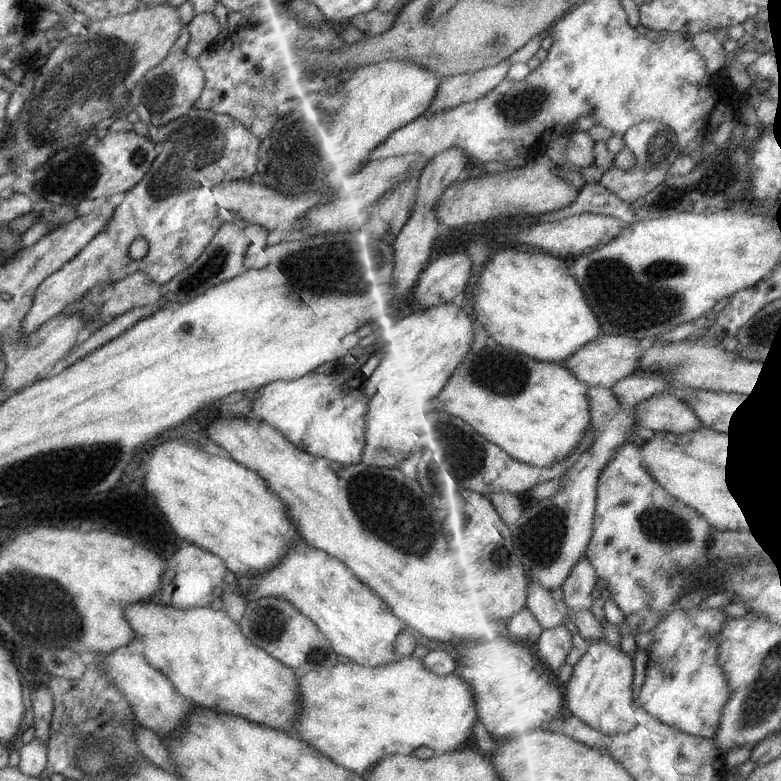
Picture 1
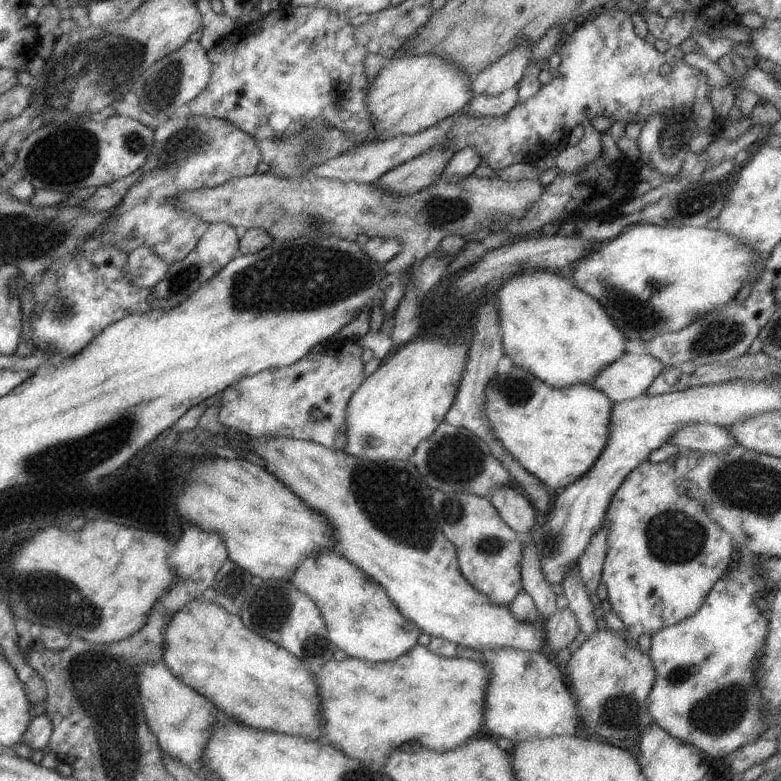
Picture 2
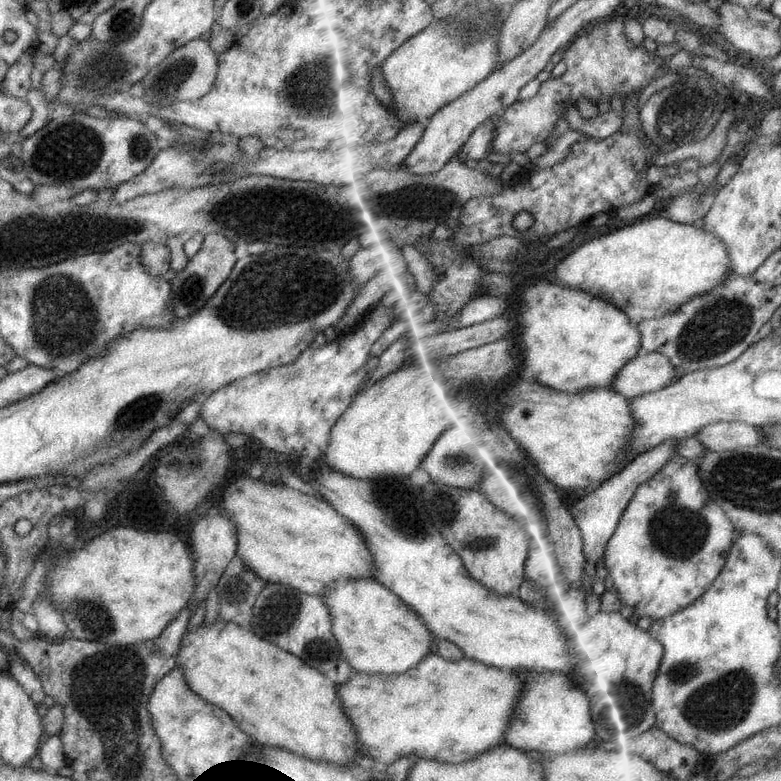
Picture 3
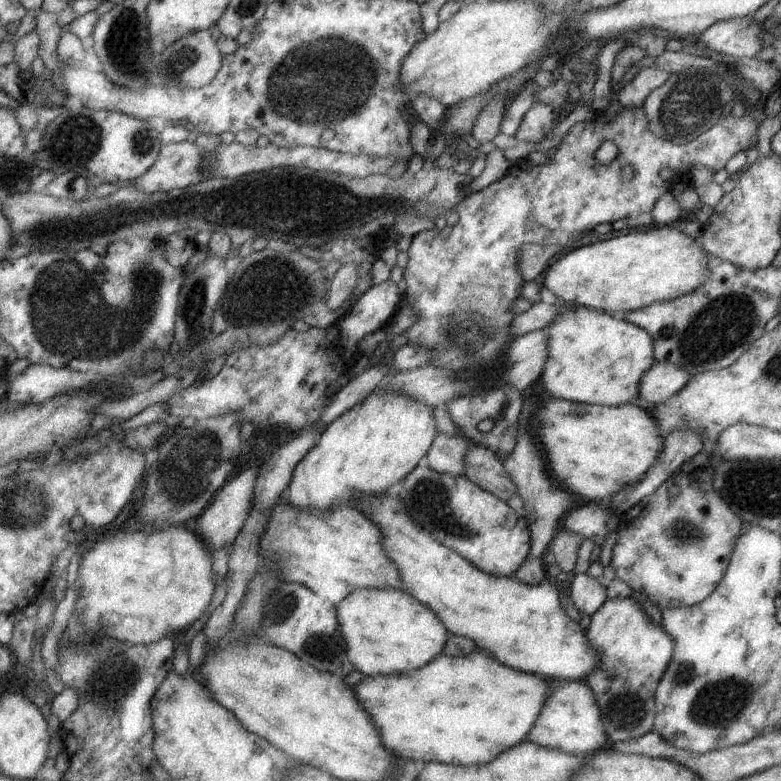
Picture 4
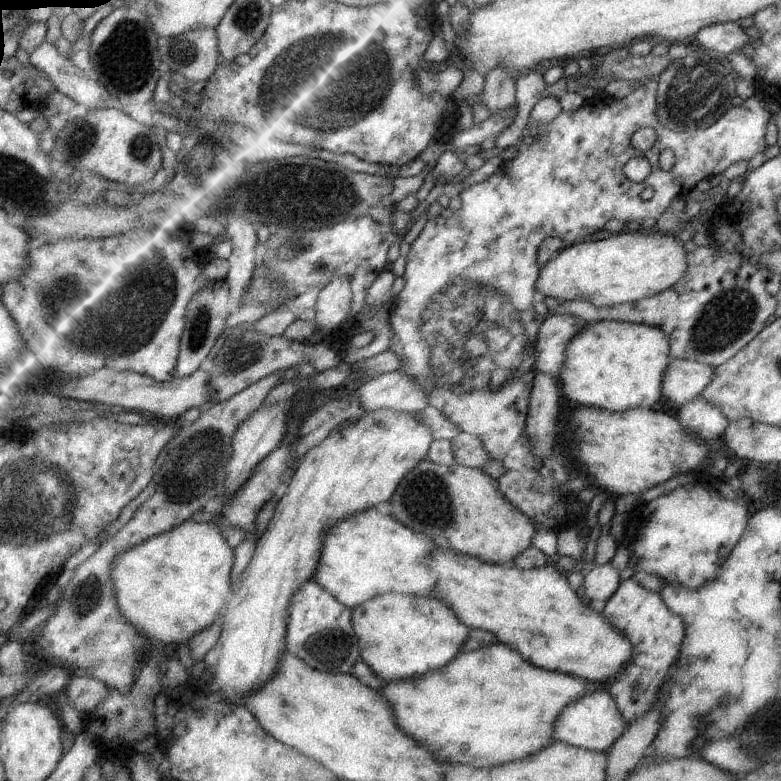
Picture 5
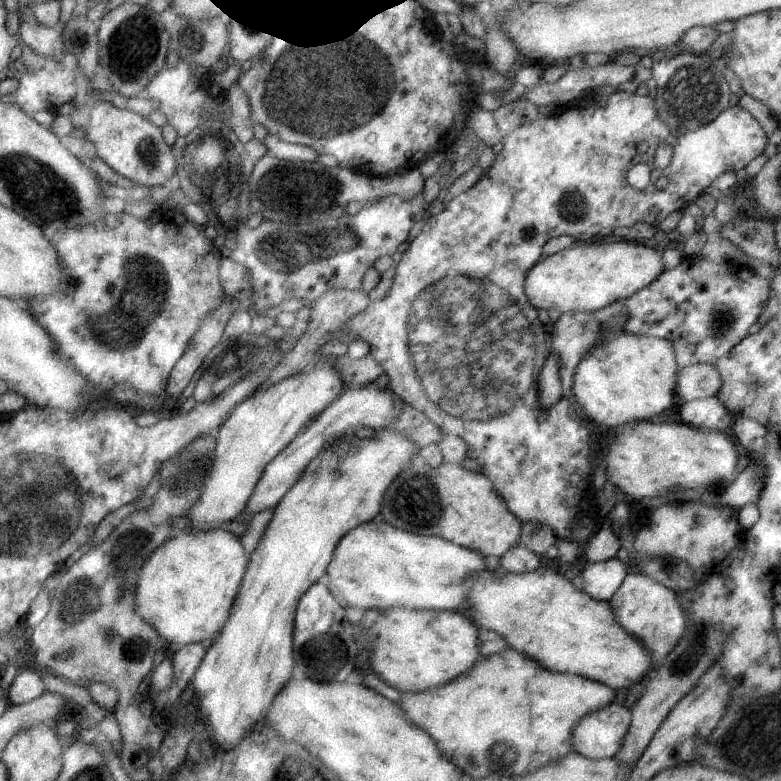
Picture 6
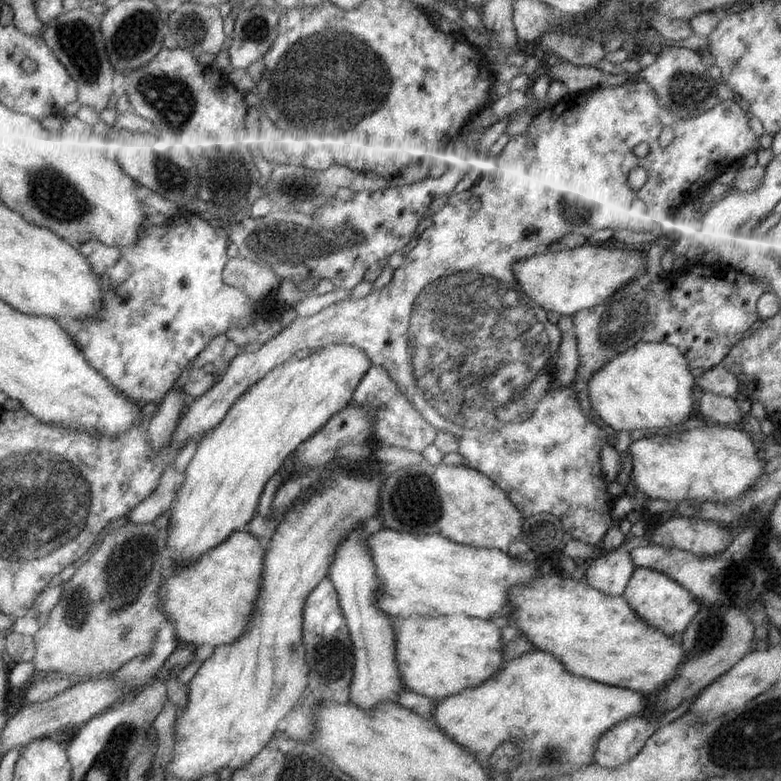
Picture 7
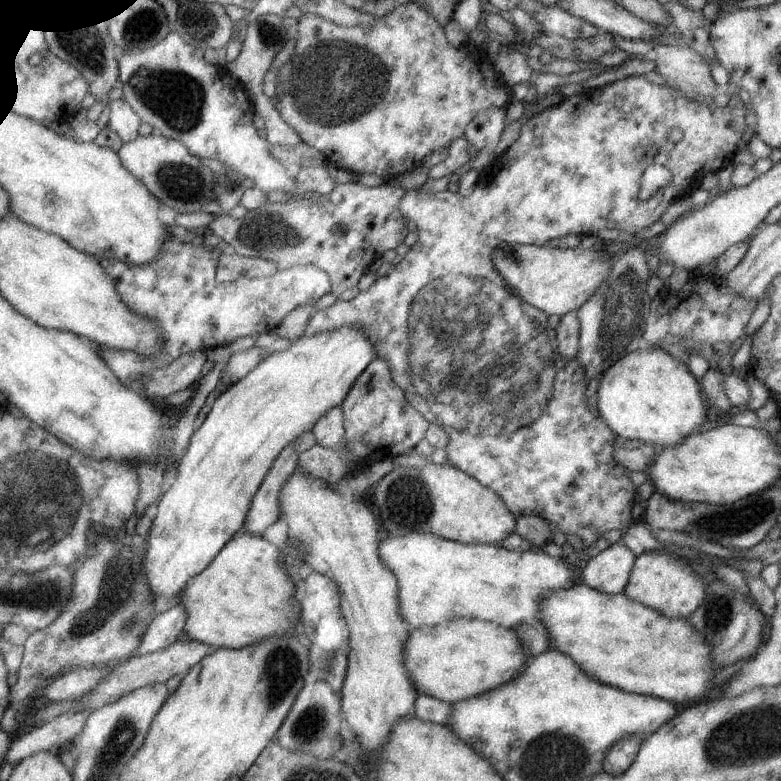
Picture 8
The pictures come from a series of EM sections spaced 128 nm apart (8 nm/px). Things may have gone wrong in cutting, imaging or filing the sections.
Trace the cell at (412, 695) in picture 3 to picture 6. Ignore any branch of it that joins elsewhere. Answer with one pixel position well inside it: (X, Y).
(510, 699)

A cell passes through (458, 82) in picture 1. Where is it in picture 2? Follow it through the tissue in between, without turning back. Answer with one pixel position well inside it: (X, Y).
(504, 74)

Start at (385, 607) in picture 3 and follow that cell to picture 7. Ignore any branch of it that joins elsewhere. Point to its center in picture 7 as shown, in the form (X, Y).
(438, 657)

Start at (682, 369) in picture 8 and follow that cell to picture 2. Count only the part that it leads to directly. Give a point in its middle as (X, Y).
(563, 337)

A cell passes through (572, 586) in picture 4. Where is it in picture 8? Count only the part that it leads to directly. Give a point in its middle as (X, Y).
(608, 571)

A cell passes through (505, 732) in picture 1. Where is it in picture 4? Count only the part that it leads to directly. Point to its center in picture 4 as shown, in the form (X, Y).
(570, 721)

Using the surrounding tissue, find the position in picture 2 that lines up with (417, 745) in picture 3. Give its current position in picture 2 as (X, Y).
(415, 741)

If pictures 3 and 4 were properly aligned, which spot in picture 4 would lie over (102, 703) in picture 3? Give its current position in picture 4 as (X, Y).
(100, 699)

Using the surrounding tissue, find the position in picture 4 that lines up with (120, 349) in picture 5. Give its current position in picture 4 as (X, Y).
(116, 353)

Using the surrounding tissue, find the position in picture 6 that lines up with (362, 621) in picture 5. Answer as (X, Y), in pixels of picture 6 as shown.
(358, 625)

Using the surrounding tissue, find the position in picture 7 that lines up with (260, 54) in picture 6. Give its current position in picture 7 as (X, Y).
(256, 53)

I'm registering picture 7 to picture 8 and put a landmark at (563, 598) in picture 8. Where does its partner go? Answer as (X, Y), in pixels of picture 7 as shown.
(567, 599)

